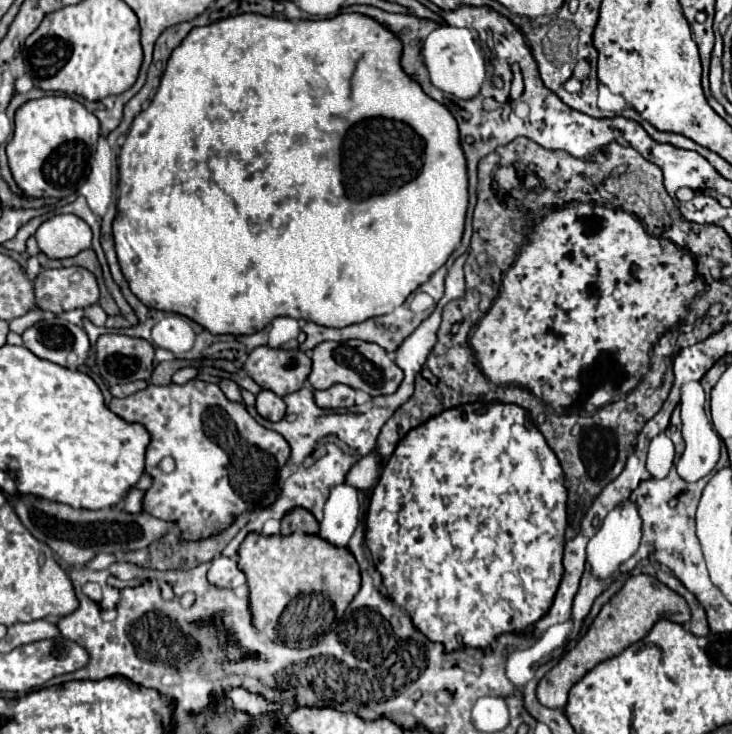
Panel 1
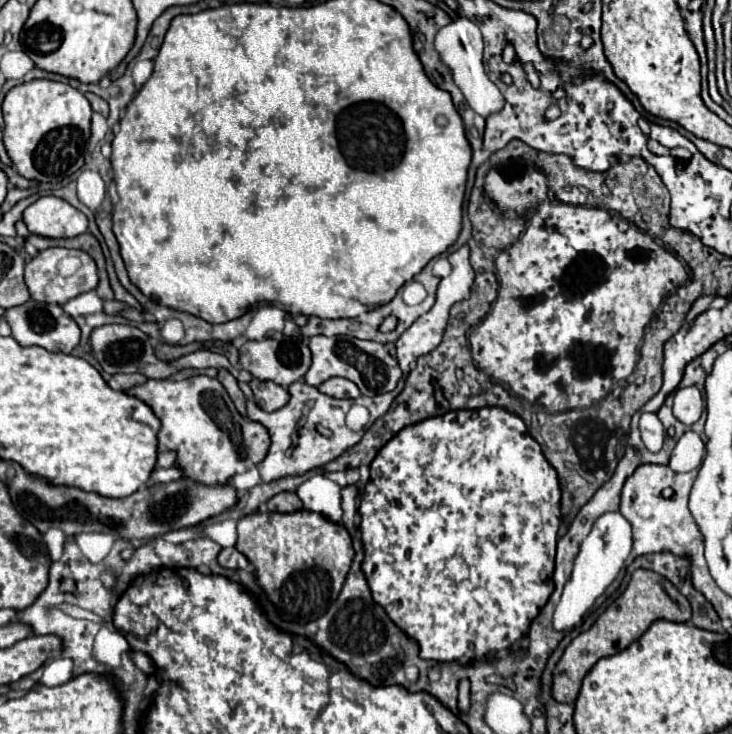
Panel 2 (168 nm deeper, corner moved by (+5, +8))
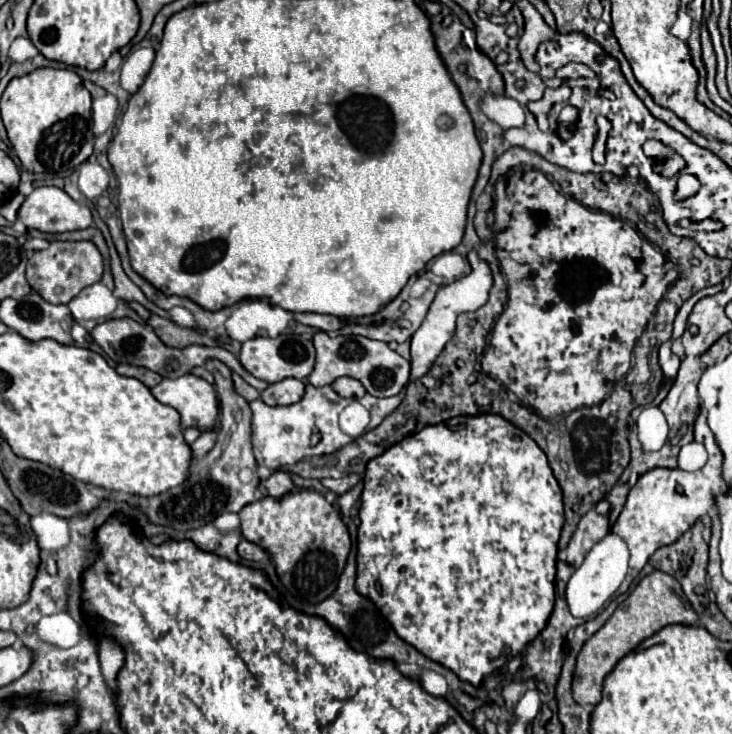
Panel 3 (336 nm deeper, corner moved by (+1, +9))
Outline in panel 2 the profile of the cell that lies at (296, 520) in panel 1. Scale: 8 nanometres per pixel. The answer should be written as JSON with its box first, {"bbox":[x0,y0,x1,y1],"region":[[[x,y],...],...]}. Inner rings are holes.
{"bbox":[266,491,302,513],"region":[[[284,491],[284,493],[278,493],[278,495],[270,497],[266,505],[268,505],[270,511],[292,513],[292,511],[296,511],[296,509],[302,507],[302,501],[298,499],[298,495],[294,491]]]}

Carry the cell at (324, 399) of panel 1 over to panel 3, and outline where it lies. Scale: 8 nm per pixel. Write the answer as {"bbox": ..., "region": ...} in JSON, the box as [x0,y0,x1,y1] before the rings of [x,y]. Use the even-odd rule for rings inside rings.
{"bbox":[332,378,366,400],"region":[[[338,378],[336,382],[332,382],[332,388],[342,398],[356,398],[356,400],[360,400],[366,394],[364,386],[358,380],[354,380],[354,378]]]}

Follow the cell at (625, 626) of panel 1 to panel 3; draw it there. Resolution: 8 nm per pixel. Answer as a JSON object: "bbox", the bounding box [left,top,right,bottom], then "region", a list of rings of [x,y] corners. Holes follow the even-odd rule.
{"bbox":[572,572,698,706],"region":[[[652,572],[640,580],[640,584],[634,588],[634,592],[614,610],[610,620],[594,634],[590,636],[578,658],[576,658],[576,670],[572,680],[572,696],[580,706],[594,706],[600,702],[600,688],[604,676],[616,666],[620,658],[624,658],[630,650],[634,650],[644,638],[652,636],[660,628],[668,624],[686,624],[694,626],[698,622],[698,614],[688,604],[688,600],[682,594],[682,586],[666,572]]]}

